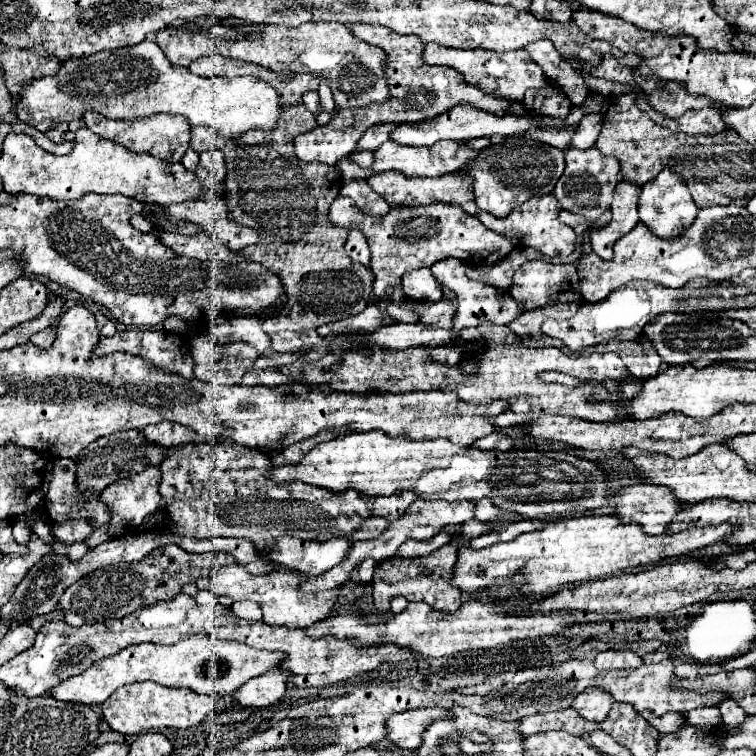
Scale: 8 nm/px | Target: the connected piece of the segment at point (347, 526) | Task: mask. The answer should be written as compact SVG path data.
M188 443L180 449L176 449L174 453L170 453L160 469L162 469L162 483L160 483L160 493L164 497L164 501L168 503L168 511L170 511L170 519L172 519L172 525L168 525L170 533L174 535L182 535L182 537L194 537L194 539L214 539L214 537L244 537L244 539L276 539L280 535L290 535L290 537L298 537L298 539L306 539L306 541L326 541L326 539L332 539L332 537L350 537L352 531L356 531L368 517L370 517L370 509L368 509L368 503L362 499L362 495L358 495L358 491L346 491L346 495L334 495L332 491L322 491L322 487L310 487L306 483L282 483L282 487L278 487L276 483L270 483L270 479L266 479L266 471L270 471L270 461L262 461L260 453L254 451L254 449L248 449L248 455L246 455L246 461L240 461L240 457L244 459L242 453L238 455L232 455L232 451L222 451L224 445L220 443Z

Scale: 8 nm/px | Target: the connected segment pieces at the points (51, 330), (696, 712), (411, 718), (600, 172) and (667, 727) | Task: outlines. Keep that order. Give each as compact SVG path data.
M51 325L48 329L32 335L32 337L30 337L30 343L34 343L34 345L40 347L40 349L48 349L48 347L52 347L52 343L54 343L54 339L56 339L56 332L56 325Z
M700 707L700 709L692 709L686 721L690 725L720 725L722 717L716 707Z
M430 707L430 709L410 709L388 719L388 739L402 747L416 751L422 745L422 731L430 727L434 719L444 719L450 715L444 707Z
M596 147L586 150L569 148L565 153L564 175L558 179L554 187L554 197L562 205L562 209L584 217L598 219L602 213L610 209L610 199L614 195L614 187L622 181L620 163L614 157L604 157Z
M642 711L642 717L664 735L666 733L676 733L684 723L684 717L680 713L668 713L664 717L654 717L650 711Z

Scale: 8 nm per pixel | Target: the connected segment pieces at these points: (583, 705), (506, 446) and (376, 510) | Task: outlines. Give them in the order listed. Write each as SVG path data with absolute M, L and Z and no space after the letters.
M590 687L590 691L582 691L582 695L574 697L572 707L588 721L604 721L614 699L606 695L606 691L598 691L598 687Z
M494 431L494 433L490 433L490 435L486 435L486 437L482 437L482 439L478 439L478 441L472 443L472 447L488 449L488 451L492 451L492 449L498 449L498 451L510 451L512 445L514 445L512 439L510 439L508 435L504 435L504 433L498 433L498 431Z
M396 491L394 495L382 495L378 499L374 499L372 503L372 517L386 517L388 521L398 519L398 515L402 515L408 505L416 499L416 495L412 491Z

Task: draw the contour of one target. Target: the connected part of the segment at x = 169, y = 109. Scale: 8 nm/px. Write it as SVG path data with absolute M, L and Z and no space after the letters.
M142 41L132 47L122 47L114 51L102 51L94 53L84 59L70 59L62 63L60 71L54 77L42 77L36 81L30 81L22 89L22 99L14 107L14 113L28 125L32 125L38 131L48 131L54 121L72 121L80 119L86 111L102 113L108 119L142 119L156 113L168 113L168 115L182 115L190 121L190 127L204 125L210 127L216 135L224 139L238 139L244 133L252 129L260 131L272 131L284 111L284 105L280 101L280 93L270 87L270 83L258 79L258 77L198 77L192 75L186 67L174 67L162 49L154 41Z

